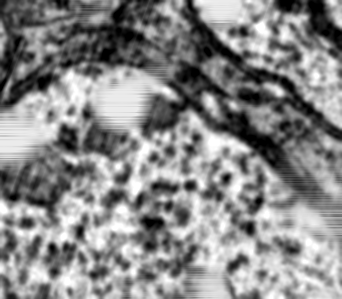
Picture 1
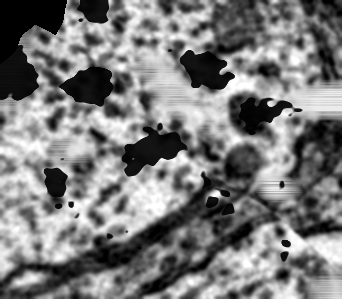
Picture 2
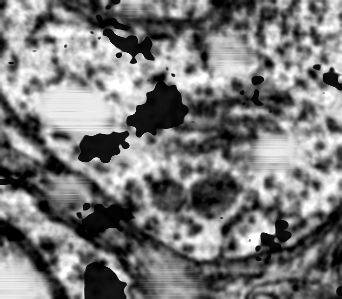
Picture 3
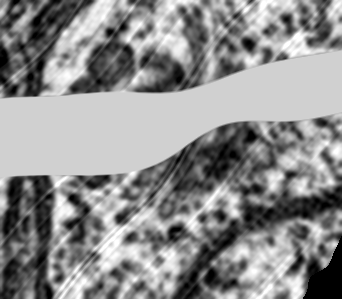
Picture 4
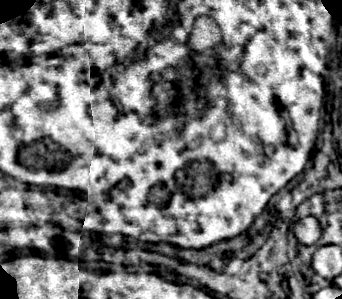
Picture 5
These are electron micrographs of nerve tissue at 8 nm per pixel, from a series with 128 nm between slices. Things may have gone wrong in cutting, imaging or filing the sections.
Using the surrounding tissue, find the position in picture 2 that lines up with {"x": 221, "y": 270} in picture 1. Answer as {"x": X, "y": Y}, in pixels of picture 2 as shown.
{"x": 52, "y": 138}

